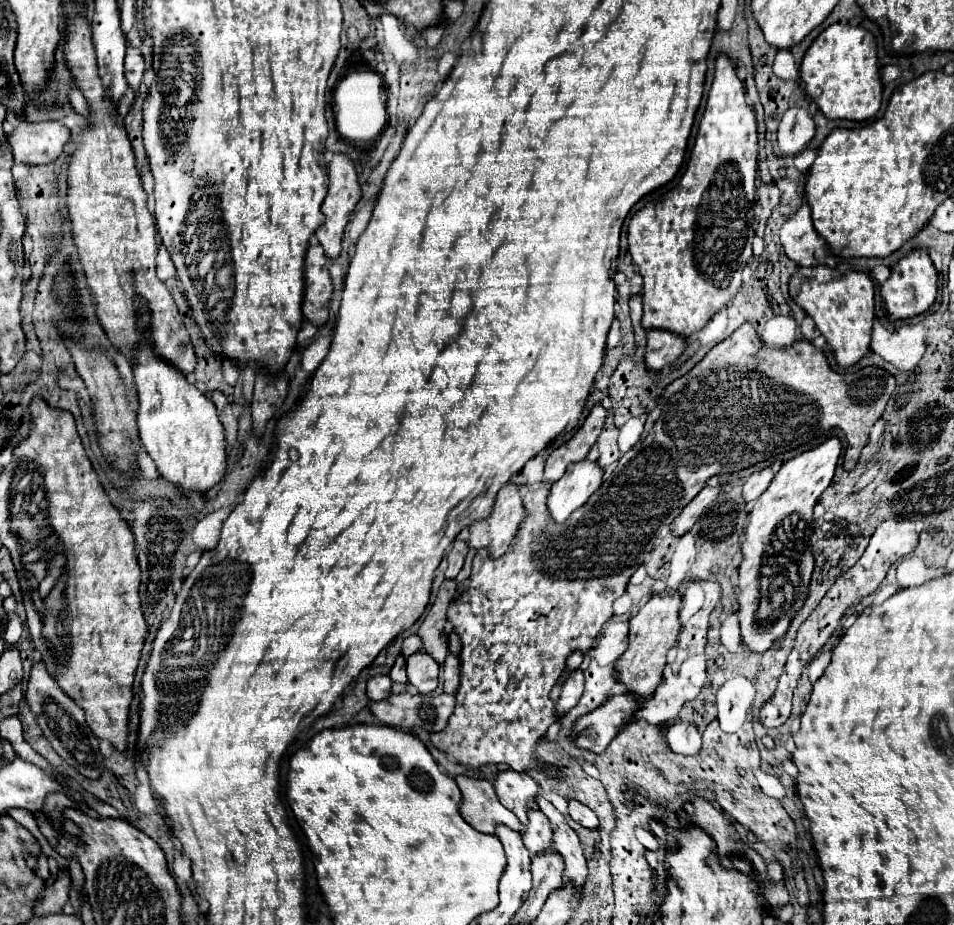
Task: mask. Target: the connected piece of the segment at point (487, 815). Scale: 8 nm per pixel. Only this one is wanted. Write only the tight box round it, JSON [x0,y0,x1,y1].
[456,777,522,835]

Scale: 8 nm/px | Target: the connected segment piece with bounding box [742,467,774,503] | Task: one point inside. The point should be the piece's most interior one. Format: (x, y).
(756, 484)

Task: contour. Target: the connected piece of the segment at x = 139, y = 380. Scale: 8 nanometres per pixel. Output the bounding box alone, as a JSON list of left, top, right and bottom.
[134,345,226,495]

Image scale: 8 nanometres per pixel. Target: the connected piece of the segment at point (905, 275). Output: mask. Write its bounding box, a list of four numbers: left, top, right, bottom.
[880,249,938,321]

